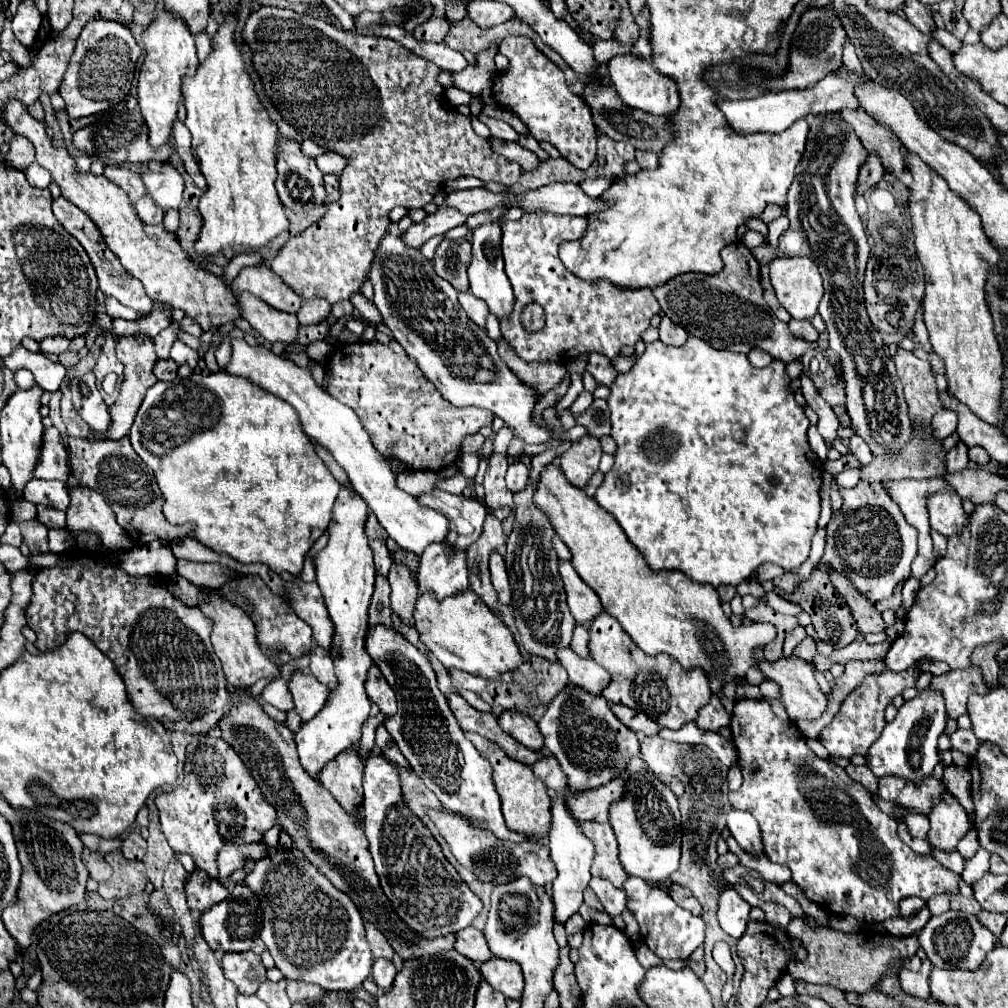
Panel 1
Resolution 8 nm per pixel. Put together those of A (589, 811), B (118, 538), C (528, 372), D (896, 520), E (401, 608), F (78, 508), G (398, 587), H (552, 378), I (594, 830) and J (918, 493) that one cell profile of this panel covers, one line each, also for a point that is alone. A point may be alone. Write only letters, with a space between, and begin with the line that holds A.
A
B F
C H
D
E G
I
J

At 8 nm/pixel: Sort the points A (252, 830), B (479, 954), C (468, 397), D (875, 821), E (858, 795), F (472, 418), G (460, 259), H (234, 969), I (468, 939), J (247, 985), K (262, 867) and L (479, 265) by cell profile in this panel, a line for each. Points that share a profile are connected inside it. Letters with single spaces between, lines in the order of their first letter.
A
B I
C
D E
F
G
H J
K
L

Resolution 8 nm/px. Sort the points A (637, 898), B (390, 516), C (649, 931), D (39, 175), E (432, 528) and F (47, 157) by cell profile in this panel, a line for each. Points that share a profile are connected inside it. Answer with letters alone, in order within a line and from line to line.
A C
B E
D
F

